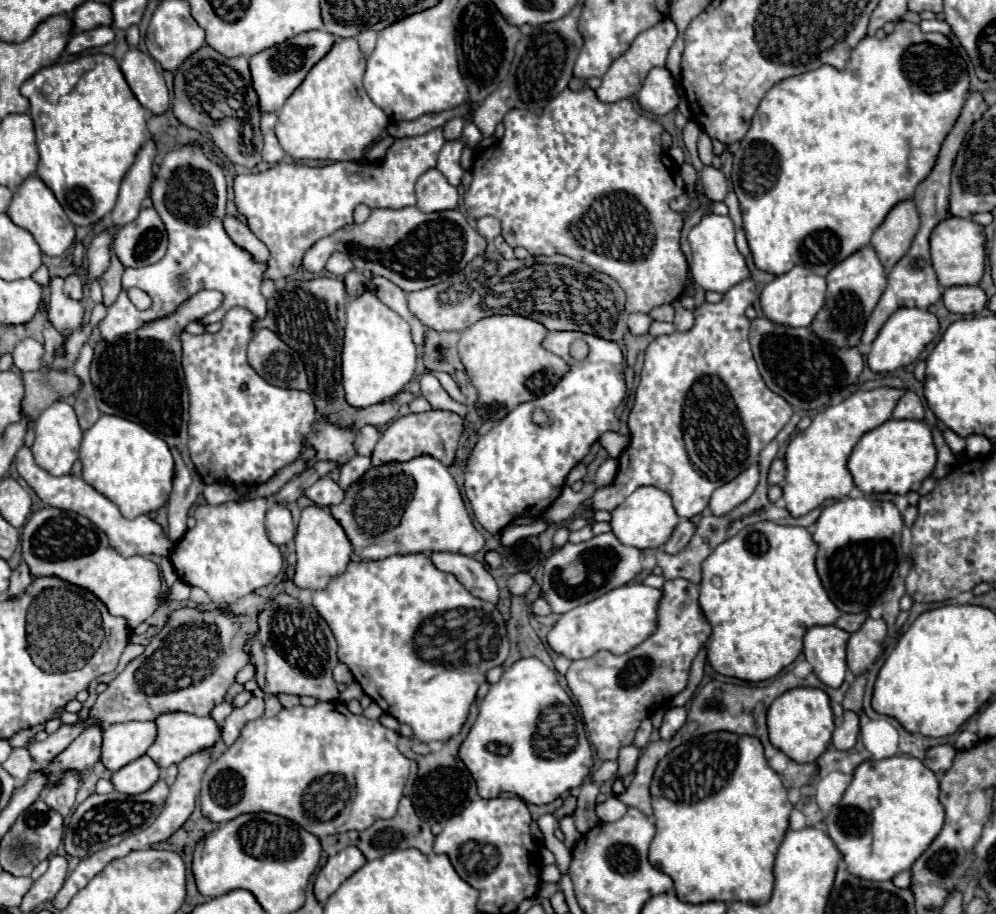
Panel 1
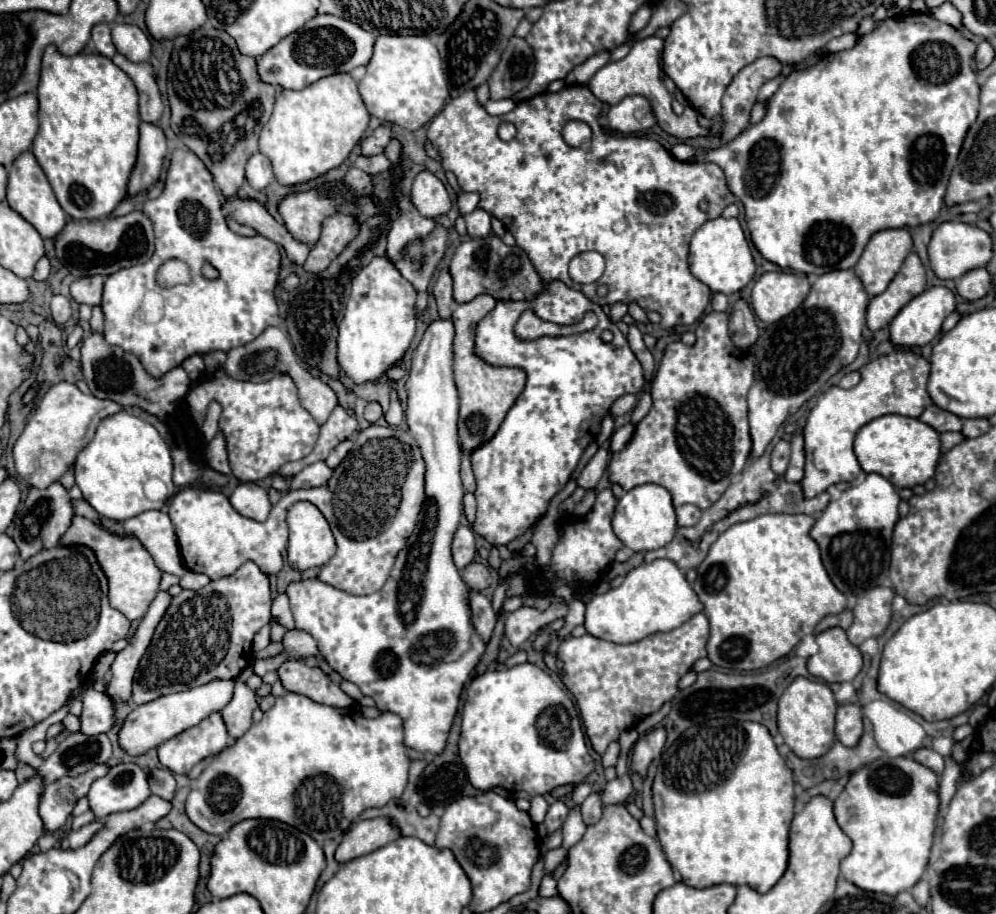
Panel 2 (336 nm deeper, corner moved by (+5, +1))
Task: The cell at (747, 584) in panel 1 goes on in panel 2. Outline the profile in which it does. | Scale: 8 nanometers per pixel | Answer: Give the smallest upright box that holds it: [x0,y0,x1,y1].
[693,514,847,670]

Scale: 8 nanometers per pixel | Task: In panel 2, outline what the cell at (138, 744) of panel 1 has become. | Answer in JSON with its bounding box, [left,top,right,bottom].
[119,678,235,756]

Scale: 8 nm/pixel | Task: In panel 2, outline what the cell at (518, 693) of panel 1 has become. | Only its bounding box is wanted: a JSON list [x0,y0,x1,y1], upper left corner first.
[459,662,595,796]

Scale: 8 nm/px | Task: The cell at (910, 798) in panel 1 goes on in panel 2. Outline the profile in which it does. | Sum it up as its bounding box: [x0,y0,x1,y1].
[835,758,939,894]

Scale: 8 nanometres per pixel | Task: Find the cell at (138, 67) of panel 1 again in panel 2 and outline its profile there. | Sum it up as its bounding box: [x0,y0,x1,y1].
[111,24,151,62]

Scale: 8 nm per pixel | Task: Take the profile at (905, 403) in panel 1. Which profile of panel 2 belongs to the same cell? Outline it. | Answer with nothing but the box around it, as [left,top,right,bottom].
[919,404,963,432]

